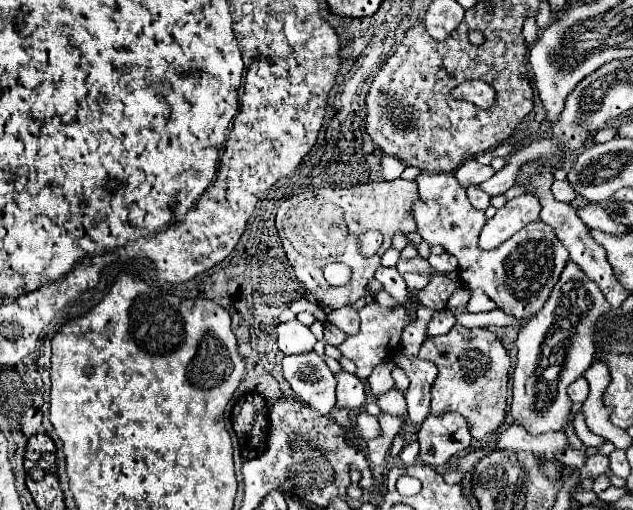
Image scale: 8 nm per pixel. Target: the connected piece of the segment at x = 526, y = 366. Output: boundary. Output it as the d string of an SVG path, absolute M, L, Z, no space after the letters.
M567 263L567 267L561 273L561 279L551 291L549 301L545 307L527 321L527 325L521 329L517 339L517 367L513 371L513 403L511 403L511 415L517 425L523 425L527 433L541 435L547 431L561 431L571 423L571 399L567 397L567 387L577 381L593 363L593 329L595 321L607 313L611 305L599 291L597 283L587 279L587 275L581 273L575 263Z

